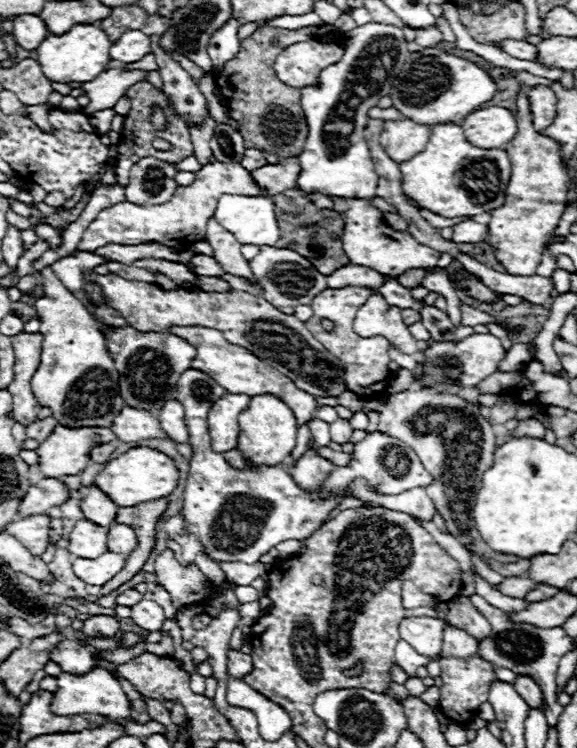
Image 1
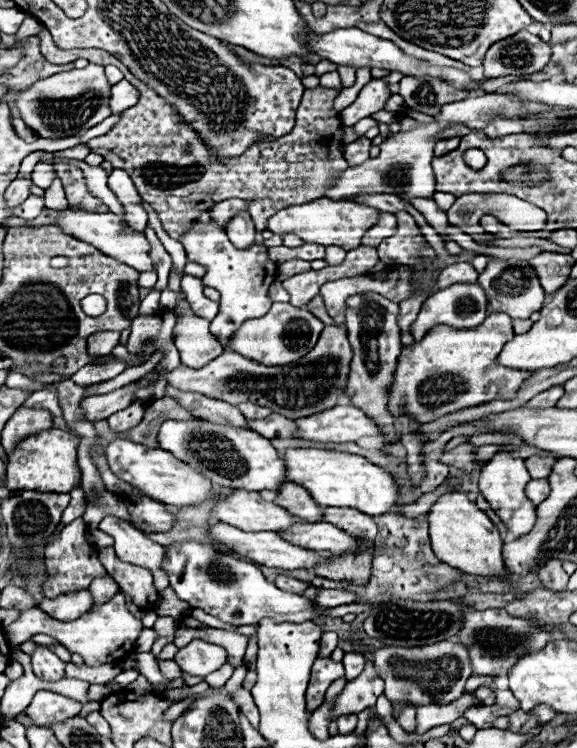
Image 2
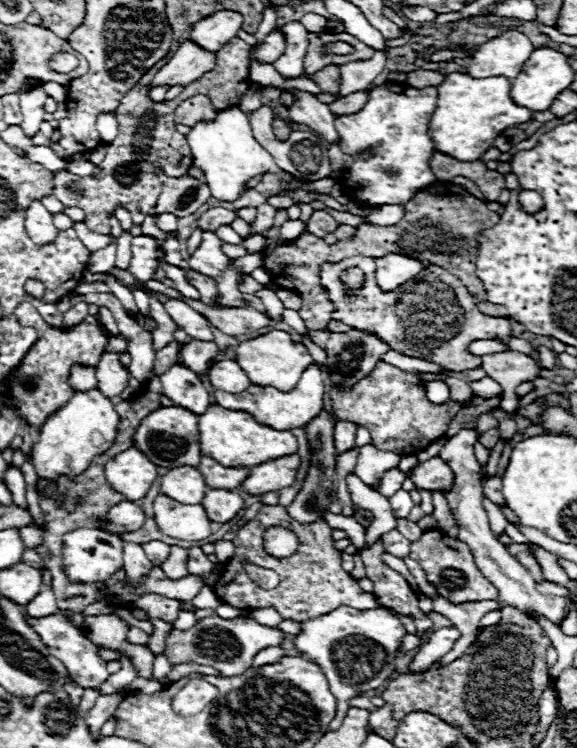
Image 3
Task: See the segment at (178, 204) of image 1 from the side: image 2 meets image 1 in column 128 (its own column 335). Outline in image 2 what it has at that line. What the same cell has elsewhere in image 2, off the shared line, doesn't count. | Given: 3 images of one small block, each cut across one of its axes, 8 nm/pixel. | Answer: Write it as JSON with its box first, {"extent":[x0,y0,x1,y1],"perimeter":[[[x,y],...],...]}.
{"extent":[268,198,380,250],"perimeter":[[[318,198],[306,204],[288,206],[278,210],[268,218],[268,230],[274,234],[296,234],[305,243],[322,244],[322,246],[344,246],[344,250],[354,250],[360,246],[360,238],[370,230],[380,218],[380,210],[356,204],[356,202],[332,202],[328,198]]]}

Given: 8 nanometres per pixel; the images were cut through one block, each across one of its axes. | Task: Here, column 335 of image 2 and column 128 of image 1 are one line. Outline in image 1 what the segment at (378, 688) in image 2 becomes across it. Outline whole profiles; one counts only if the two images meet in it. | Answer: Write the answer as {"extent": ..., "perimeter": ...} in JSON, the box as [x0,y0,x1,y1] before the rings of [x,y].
{"extent":[50,668,130,720],"perimeter":[[[94,668],[88,674],[66,674],[56,676],[58,690],[54,692],[54,700],[50,710],[54,714],[98,714],[110,720],[126,720],[130,716],[130,702],[120,688],[120,682],[104,668]]]}

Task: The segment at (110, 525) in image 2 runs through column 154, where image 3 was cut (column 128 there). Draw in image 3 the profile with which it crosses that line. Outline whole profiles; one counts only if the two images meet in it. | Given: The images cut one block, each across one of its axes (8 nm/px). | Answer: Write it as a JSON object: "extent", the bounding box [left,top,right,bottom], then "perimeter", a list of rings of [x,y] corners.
{"extent":[124,542,154,586],"perimeter":[[[124,542],[124,570],[126,570],[126,584],[128,586],[138,586],[138,580],[144,574],[150,574],[152,566],[154,564],[146,558],[140,544]]]}

